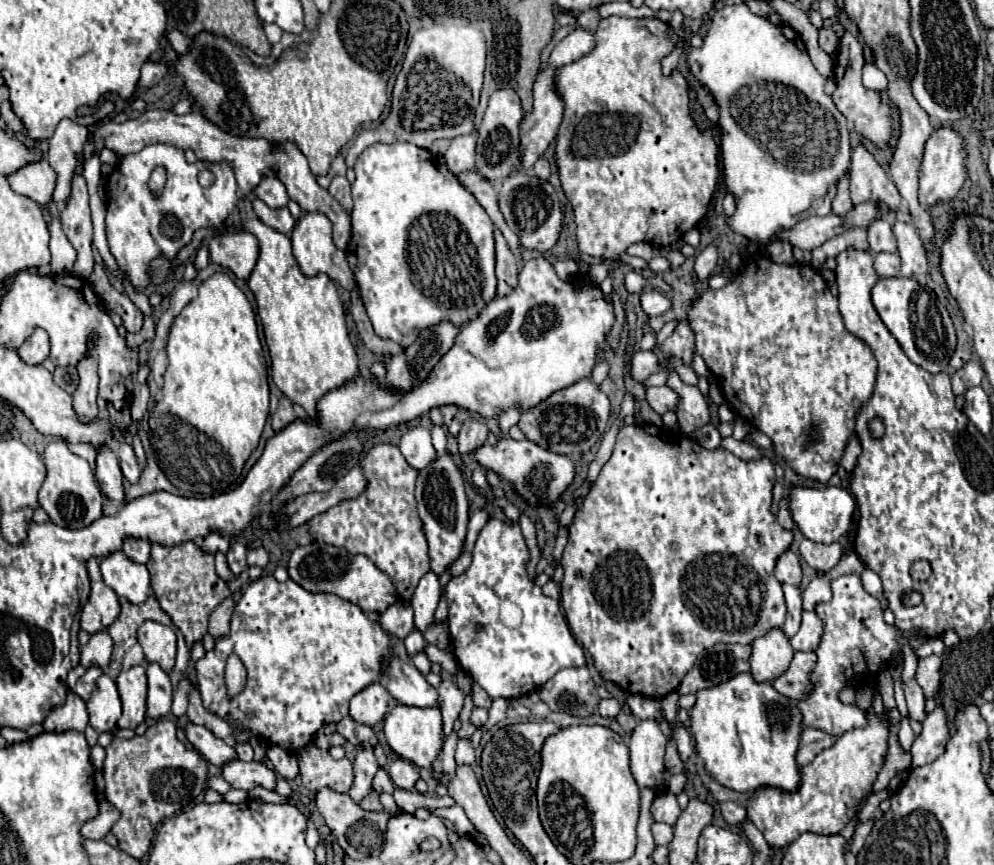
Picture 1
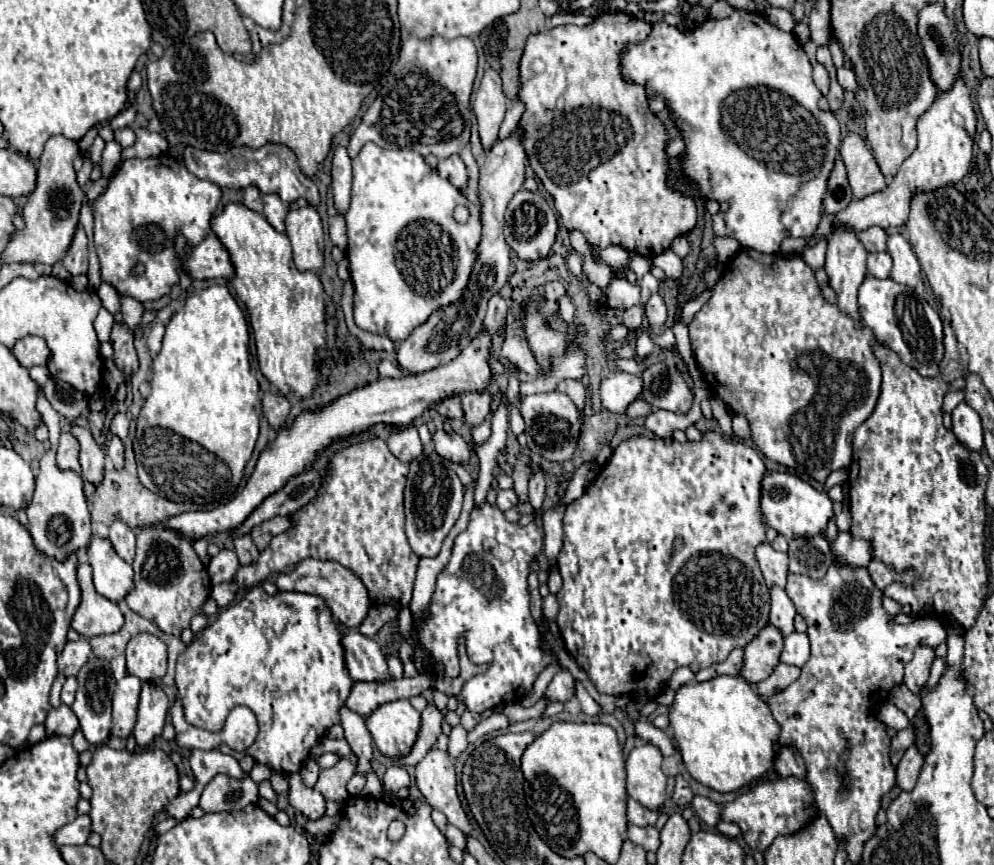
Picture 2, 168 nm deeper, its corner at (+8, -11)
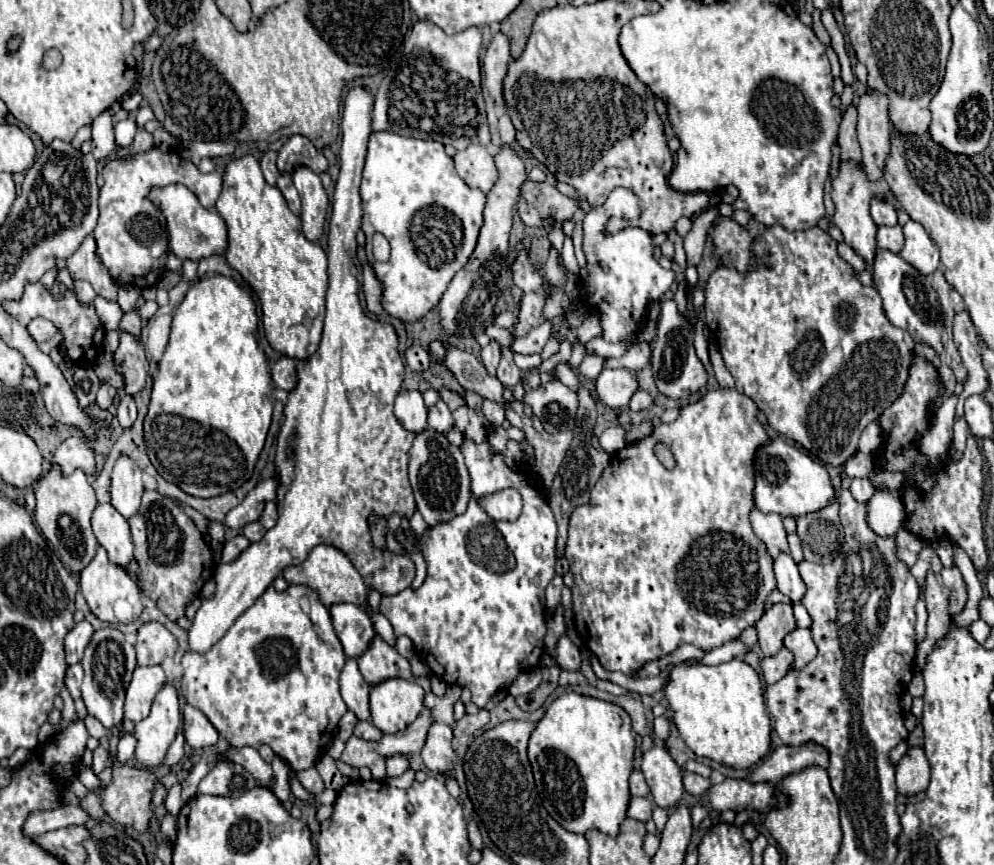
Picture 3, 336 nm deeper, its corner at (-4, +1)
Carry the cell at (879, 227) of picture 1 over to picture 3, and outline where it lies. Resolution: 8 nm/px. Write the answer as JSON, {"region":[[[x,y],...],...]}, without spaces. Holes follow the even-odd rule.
{"region":[[[872,199],[872,205],[870,205],[870,213],[872,213],[872,219],[878,227],[886,225],[886,227],[892,227],[896,225],[896,209],[894,205],[890,203],[880,203],[880,199]]]}

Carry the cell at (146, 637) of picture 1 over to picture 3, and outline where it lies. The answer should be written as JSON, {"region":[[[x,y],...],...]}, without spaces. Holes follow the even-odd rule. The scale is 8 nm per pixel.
{"region":[[[150,621],[138,629],[138,641],[134,647],[138,665],[160,665],[166,657],[174,657],[178,641],[162,623]]]}

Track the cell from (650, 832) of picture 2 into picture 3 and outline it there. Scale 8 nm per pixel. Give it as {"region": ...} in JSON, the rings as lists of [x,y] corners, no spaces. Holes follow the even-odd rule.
{"region":[[[632,797],[630,799],[630,807],[628,807],[628,817],[638,819],[642,823],[652,819],[652,803],[648,799],[642,797]]]}

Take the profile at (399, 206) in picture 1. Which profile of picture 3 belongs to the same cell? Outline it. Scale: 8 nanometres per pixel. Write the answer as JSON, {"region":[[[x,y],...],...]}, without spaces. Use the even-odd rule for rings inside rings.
{"region":[[[390,131],[370,135],[360,195],[364,207],[362,229],[366,233],[368,263],[372,265],[376,277],[384,287],[382,307],[388,315],[400,319],[402,323],[414,323],[438,305],[440,295],[452,281],[452,275],[456,275],[456,271],[460,271],[460,267],[468,263],[472,251],[476,249],[476,239],[484,223],[482,211],[486,195],[480,189],[470,189],[464,183],[464,179],[460,179],[460,175],[454,169],[454,161],[444,153],[442,143],[410,139]],[[374,233],[382,233],[390,243],[390,259],[384,263],[372,257]]]}

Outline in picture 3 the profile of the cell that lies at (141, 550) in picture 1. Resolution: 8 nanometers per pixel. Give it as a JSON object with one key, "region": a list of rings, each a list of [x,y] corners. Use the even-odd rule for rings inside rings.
{"region":[[[120,457],[112,471],[112,507],[124,519],[130,519],[140,509],[142,493],[144,483],[140,467],[132,459]]]}

